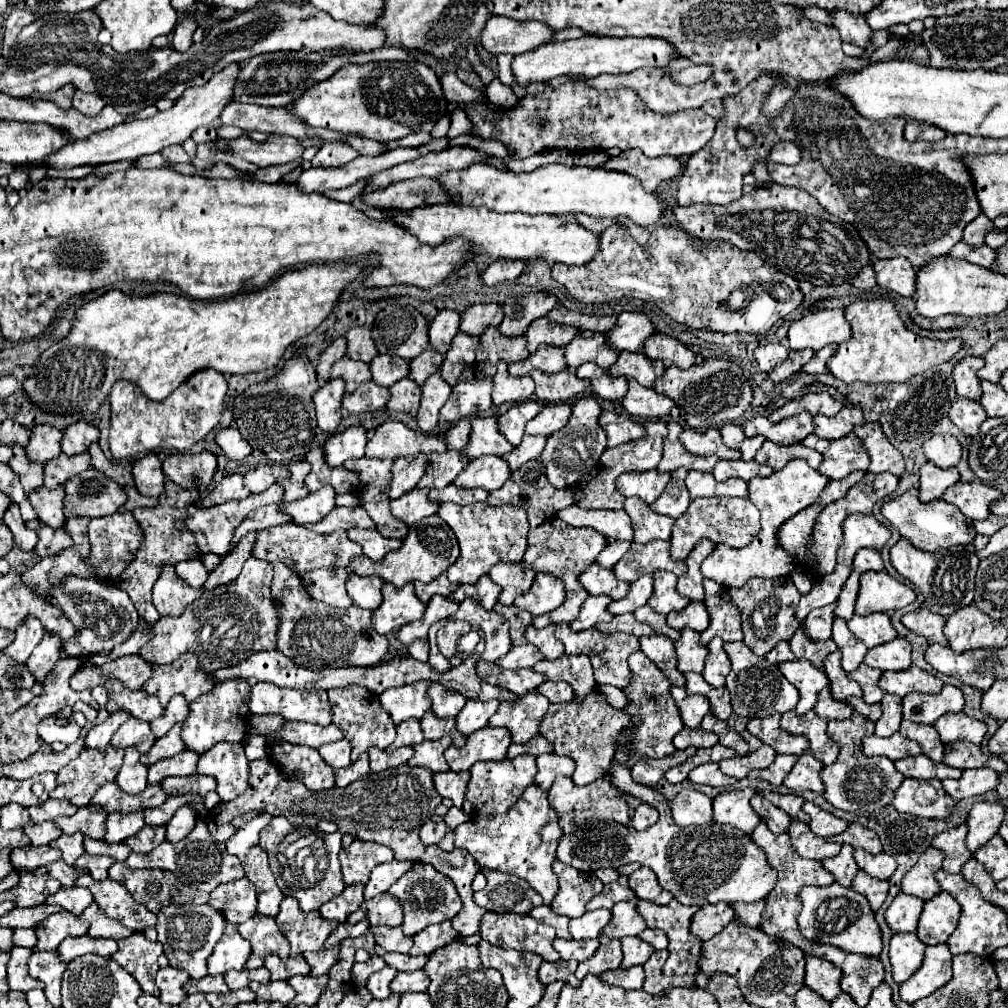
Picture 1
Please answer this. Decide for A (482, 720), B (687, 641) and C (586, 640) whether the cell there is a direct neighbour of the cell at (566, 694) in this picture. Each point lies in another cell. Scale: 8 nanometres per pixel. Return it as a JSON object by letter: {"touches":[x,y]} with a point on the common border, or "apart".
{"A":"apart","B":"apart","C":"apart"}

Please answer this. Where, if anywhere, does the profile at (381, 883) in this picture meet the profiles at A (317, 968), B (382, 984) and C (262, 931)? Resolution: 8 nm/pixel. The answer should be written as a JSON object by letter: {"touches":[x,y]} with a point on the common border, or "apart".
{"A":"apart","B":"apart","C":"apart"}

